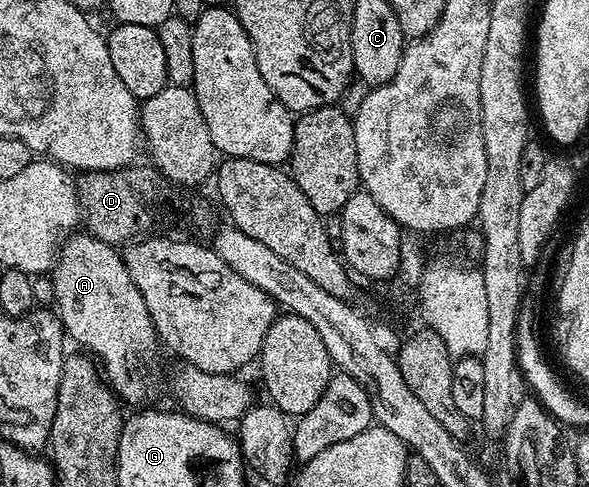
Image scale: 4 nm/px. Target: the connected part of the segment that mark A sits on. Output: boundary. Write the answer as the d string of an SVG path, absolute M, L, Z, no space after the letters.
M87 231L73 232L61 244L58 260L52 266L50 276L54 283L54 309L64 325L65 334L71 340L73 337L81 345L77 345L81 350L95 358L105 381L121 402L129 401L136 405L132 407L143 406L147 402L144 400L156 389L156 377L152 372L156 369L158 338L146 307L146 299L142 299L142 291L134 287L134 279L130 279L130 271L126 271L121 250L117 246L107 245Z

